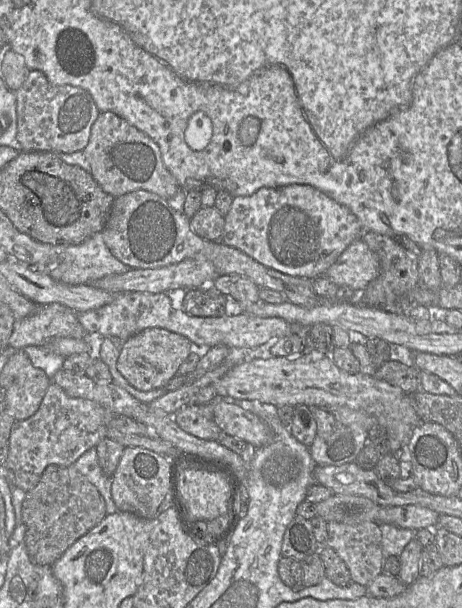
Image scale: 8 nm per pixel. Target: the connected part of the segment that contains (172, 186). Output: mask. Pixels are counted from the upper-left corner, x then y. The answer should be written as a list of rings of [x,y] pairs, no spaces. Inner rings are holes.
[[[112,111],[100,112],[92,125],[89,142],[82,151],[91,166],[94,180],[114,198],[136,190],[147,190],[167,200],[181,189],[166,168],[158,144]]]

